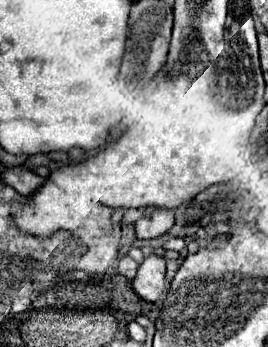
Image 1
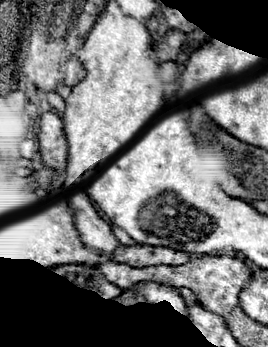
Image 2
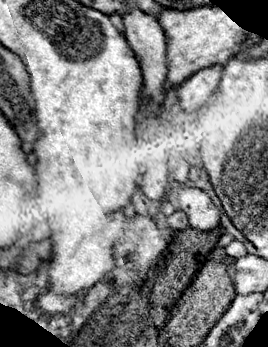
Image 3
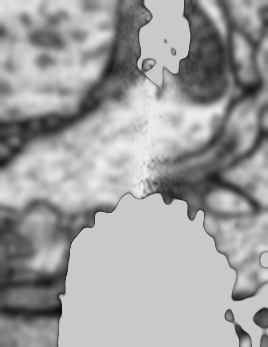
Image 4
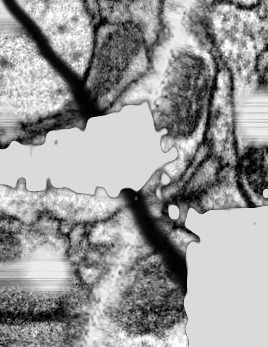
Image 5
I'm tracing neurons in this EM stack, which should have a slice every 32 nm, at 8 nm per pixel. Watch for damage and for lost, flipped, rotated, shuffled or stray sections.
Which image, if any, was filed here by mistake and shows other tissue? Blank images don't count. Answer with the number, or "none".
none

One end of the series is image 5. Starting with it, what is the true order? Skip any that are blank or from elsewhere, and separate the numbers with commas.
5, 2, 3, 4, 1

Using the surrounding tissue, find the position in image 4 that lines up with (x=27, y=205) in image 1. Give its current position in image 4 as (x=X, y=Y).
(x=2, y=176)

